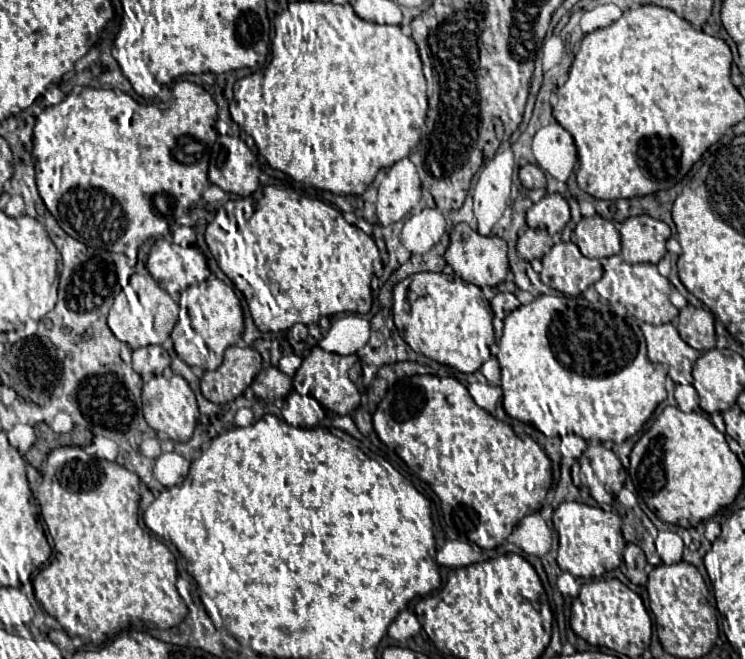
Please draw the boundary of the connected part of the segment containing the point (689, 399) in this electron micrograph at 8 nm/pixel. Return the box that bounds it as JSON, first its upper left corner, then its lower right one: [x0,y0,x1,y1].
[674,384,701,412]

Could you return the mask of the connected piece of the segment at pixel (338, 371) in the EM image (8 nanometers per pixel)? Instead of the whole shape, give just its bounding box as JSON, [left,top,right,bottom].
[293,347,361,415]

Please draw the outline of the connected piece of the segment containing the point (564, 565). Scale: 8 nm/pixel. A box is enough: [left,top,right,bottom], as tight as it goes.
[553,501,627,579]

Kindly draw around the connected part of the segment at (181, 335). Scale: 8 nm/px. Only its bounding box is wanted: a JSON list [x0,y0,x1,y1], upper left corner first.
[171,279,243,370]

